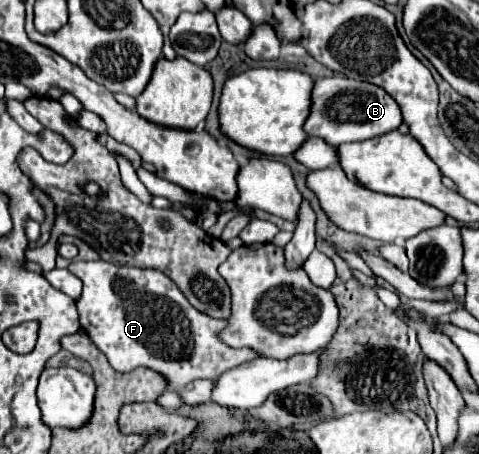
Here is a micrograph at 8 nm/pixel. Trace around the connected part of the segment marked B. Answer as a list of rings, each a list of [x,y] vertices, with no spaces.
[[[323,77],[317,79],[311,93],[311,111],[303,125],[309,137],[321,137],[329,145],[349,141],[365,141],[389,131],[401,123],[401,109],[397,101],[381,87],[367,81],[353,81],[349,77]]]

